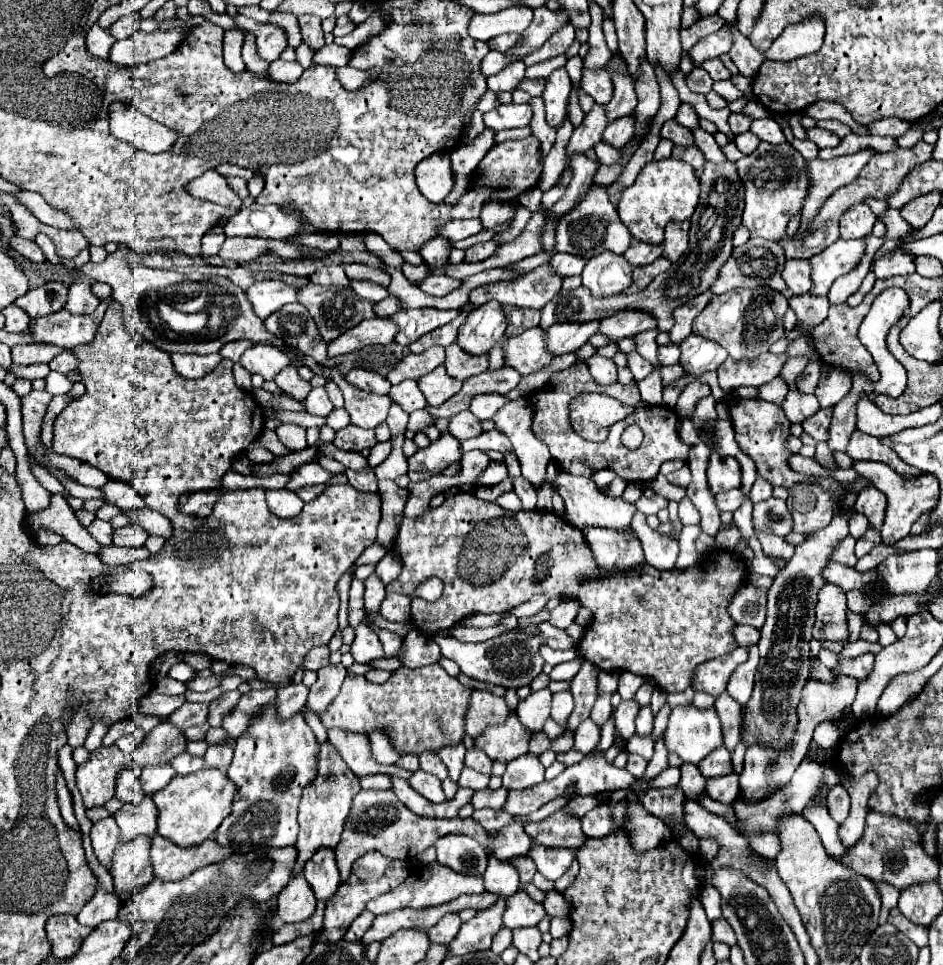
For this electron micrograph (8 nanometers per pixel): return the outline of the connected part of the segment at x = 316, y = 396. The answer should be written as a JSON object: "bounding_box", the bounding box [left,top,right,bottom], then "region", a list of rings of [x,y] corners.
{"bounding_box":[303,388,333,416],"region":[[[313,388],[303,404],[309,414],[317,414],[317,416],[329,416],[329,412],[333,410],[333,404],[327,398],[325,388]]]}

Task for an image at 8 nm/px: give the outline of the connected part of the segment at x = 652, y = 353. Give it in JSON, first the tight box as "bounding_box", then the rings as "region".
{"bounding_box":[635,330,661,369],"region":[[[647,330],[643,334],[637,334],[635,336],[635,350],[645,358],[652,362],[654,369],[660,369],[661,366],[657,360],[658,344],[655,342],[655,336],[659,334],[659,330]]]}

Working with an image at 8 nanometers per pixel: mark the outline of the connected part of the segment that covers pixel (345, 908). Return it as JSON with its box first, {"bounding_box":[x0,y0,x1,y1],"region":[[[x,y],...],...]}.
{"bounding_box":[319,852,411,942],"region":[[[367,852],[363,854],[355,864],[353,864],[353,872],[351,876],[339,886],[337,894],[327,900],[327,910],[325,910],[325,924],[321,930],[319,940],[323,942],[339,942],[345,932],[347,926],[351,926],[351,922],[365,910],[365,904],[381,894],[391,892],[395,886],[403,884],[407,874],[411,874],[411,866],[403,860],[391,860],[379,852]]]}

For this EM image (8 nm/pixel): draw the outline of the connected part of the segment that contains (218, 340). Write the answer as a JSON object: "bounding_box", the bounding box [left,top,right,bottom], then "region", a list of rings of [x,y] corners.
{"bounding_box":[81,250,289,354],"region":[[[117,250],[115,254],[109,254],[105,262],[95,264],[95,262],[87,262],[81,266],[81,274],[97,280],[97,282],[105,282],[113,288],[113,300],[121,304],[123,308],[123,320],[125,320],[125,328],[127,332],[131,332],[133,336],[139,334],[139,338],[145,338],[147,342],[155,344],[159,350],[163,352],[179,352],[179,354],[211,354],[211,352],[219,352],[223,344],[231,342],[231,340],[251,340],[251,342],[263,342],[263,344],[273,344],[281,350],[289,350],[283,342],[279,342],[279,338],[273,338],[267,330],[263,320],[253,312],[253,306],[249,304],[245,292],[233,284],[227,278],[215,276],[203,276],[199,272],[191,272],[191,274],[183,274],[183,272],[169,272],[169,270],[157,270],[157,268],[147,268],[147,266],[129,266],[127,264],[127,256]]]}

